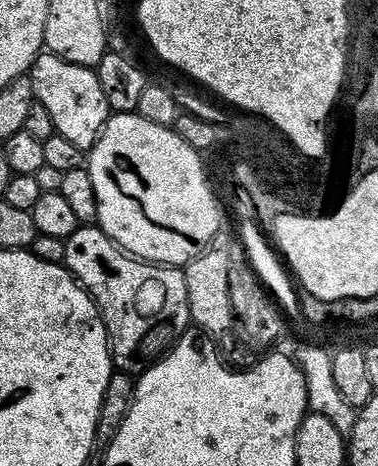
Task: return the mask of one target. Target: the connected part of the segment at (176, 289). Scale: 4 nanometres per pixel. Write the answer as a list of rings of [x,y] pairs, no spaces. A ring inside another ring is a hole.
[[[94,223],[79,224],[72,235],[64,238],[64,264],[98,306],[98,314],[106,328],[106,340],[110,342],[110,360],[117,372],[141,375],[163,354],[173,349],[174,342],[187,332],[190,316],[188,287],[181,268],[151,263],[127,253]]]

